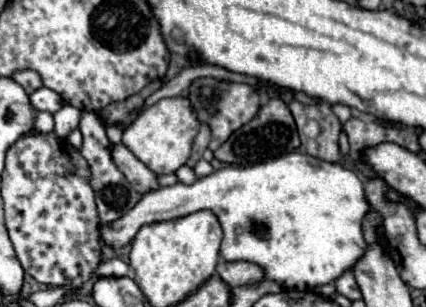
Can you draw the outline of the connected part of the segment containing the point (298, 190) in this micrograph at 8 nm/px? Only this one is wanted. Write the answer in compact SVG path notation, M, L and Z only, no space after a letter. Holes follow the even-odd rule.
M290 152L254 166L226 166L206 178L196 180L192 186L178 182L174 186L154 190L154 194L144 194L138 206L134 206L130 214L118 218L114 226L102 224L102 240L110 246L124 246L146 224L182 218L202 208L214 212L220 220L224 232L220 256L224 260L254 262L264 268L268 280L278 282L286 290L314 290L320 284L334 282L338 274L350 270L354 262L366 252L360 224L370 206L364 200L362 180L354 170L346 170L340 164L330 164L300 152ZM236 228L242 228L244 232L236 234Z

